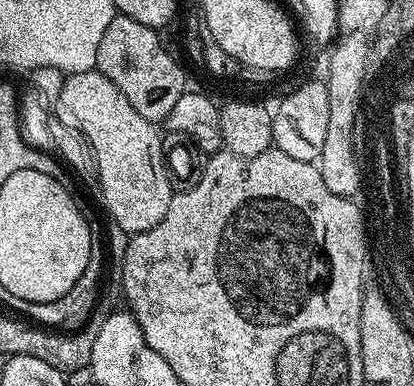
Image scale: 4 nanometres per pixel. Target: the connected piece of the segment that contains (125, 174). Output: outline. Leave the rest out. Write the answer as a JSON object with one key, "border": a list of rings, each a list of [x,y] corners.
{"border":[[[97,68],[67,74],[58,101],[64,108],[63,116],[87,141],[95,160],[94,177],[100,180],[100,197],[113,223],[124,235],[141,233],[158,224],[162,215],[166,215],[174,192],[174,181],[166,164],[166,145],[160,142],[156,130],[159,128],[142,119],[130,107],[130,99]]]}

